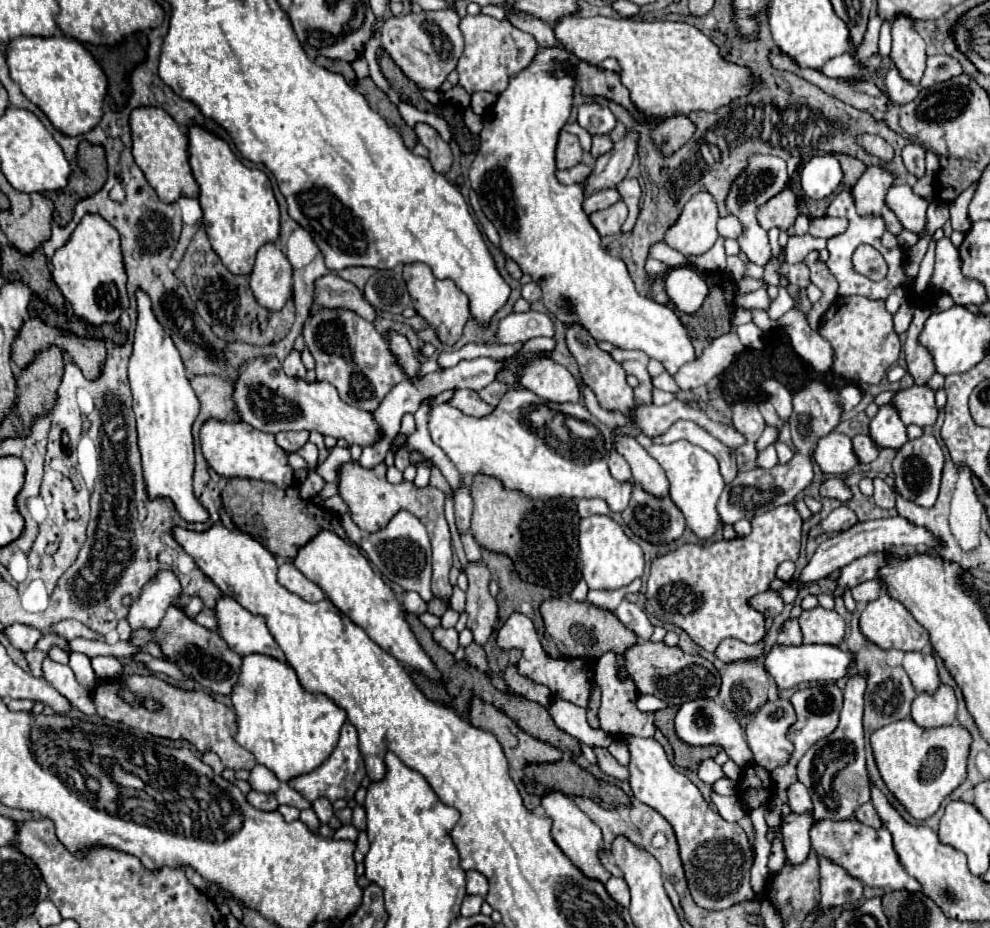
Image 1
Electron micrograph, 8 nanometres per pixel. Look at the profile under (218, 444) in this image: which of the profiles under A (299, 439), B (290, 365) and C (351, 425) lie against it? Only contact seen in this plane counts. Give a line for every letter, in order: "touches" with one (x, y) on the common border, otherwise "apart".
A: touches (280, 446)
B: apart
C: touches (257, 428)

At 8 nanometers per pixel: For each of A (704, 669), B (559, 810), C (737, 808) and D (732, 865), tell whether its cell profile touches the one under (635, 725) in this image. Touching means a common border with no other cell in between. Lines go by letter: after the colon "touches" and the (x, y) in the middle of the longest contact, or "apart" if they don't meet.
A: touches (634, 685)
B: apart
C: apart
D: touches (637, 736)

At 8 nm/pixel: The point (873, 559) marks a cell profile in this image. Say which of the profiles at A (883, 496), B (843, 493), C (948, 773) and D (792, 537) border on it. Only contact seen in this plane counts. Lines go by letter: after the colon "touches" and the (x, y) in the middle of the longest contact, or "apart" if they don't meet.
A: apart
B: apart
C: apart
D: apart

